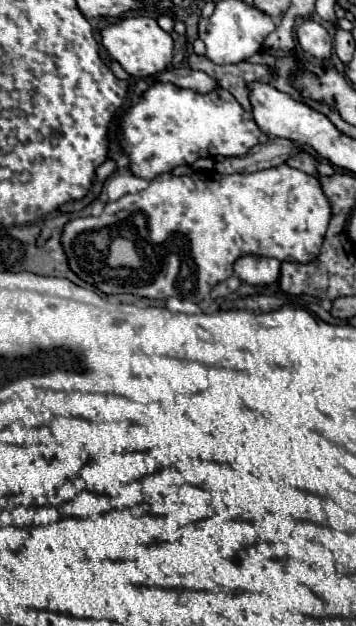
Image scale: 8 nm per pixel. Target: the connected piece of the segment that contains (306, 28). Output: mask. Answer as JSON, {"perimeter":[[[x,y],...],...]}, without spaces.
{"perimeter":[[[311,17],[301,19],[297,29],[295,29],[295,35],[297,35],[301,49],[307,55],[319,57],[319,59],[325,59],[325,57],[331,55],[333,41],[331,41],[327,29],[321,23],[317,23],[315,19],[311,19]]]}

